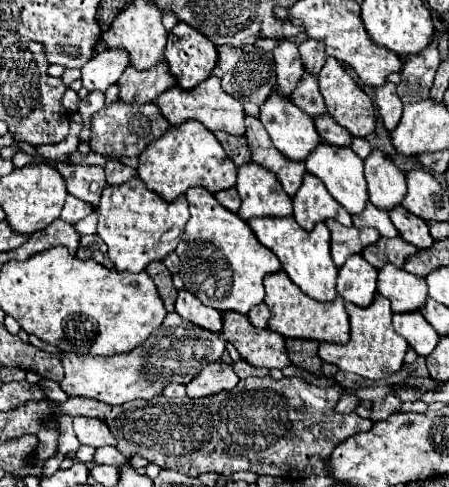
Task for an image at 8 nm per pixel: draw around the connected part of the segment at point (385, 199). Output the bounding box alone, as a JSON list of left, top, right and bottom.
[365,149,405,209]

